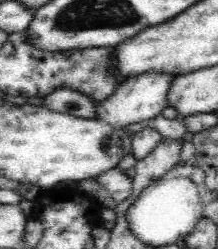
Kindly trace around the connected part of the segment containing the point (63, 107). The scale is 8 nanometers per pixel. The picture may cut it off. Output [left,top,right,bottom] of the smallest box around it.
[42,87,96,119]

